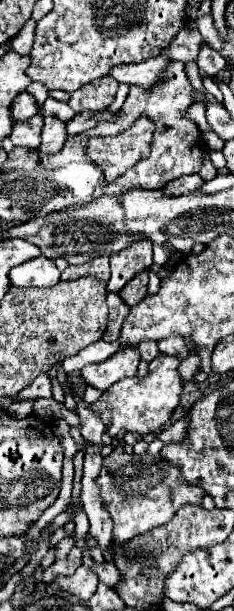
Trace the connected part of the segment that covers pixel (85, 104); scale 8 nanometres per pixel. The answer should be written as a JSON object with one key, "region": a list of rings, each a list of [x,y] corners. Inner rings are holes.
{"region":[[[104,76],[100,80],[82,86],[78,92],[72,92],[68,104],[76,112],[103,111],[114,102],[116,90],[118,90],[118,82],[110,76]]]}

